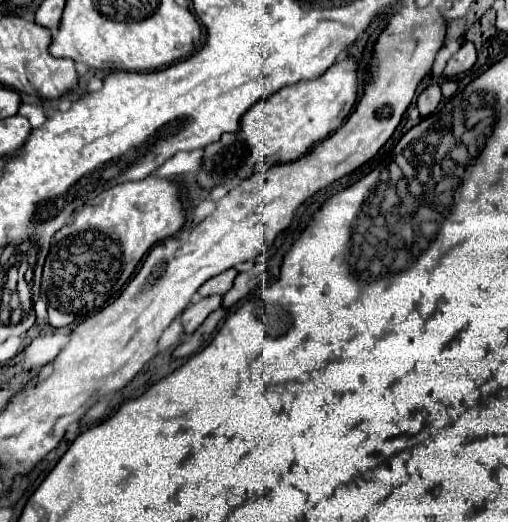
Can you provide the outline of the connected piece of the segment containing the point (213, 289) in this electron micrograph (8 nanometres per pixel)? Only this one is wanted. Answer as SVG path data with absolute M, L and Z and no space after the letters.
M229 268L225 270L223 274L207 280L201 288L199 288L199 296L211 296L211 294L225 294L231 286L233 286L233 280L237 276L237 270L235 268Z

